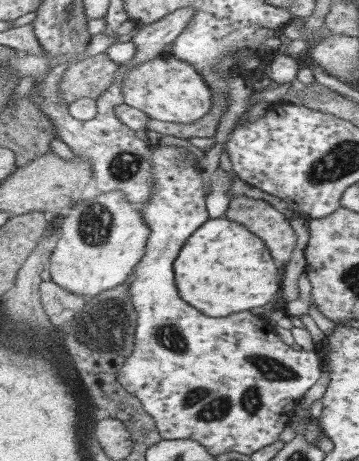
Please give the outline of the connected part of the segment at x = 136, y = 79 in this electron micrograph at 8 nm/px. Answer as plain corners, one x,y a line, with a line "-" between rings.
162,53
134,66
122,80
126,104
148,113
160,121
192,123
212,111
212,92
194,65
174,55

